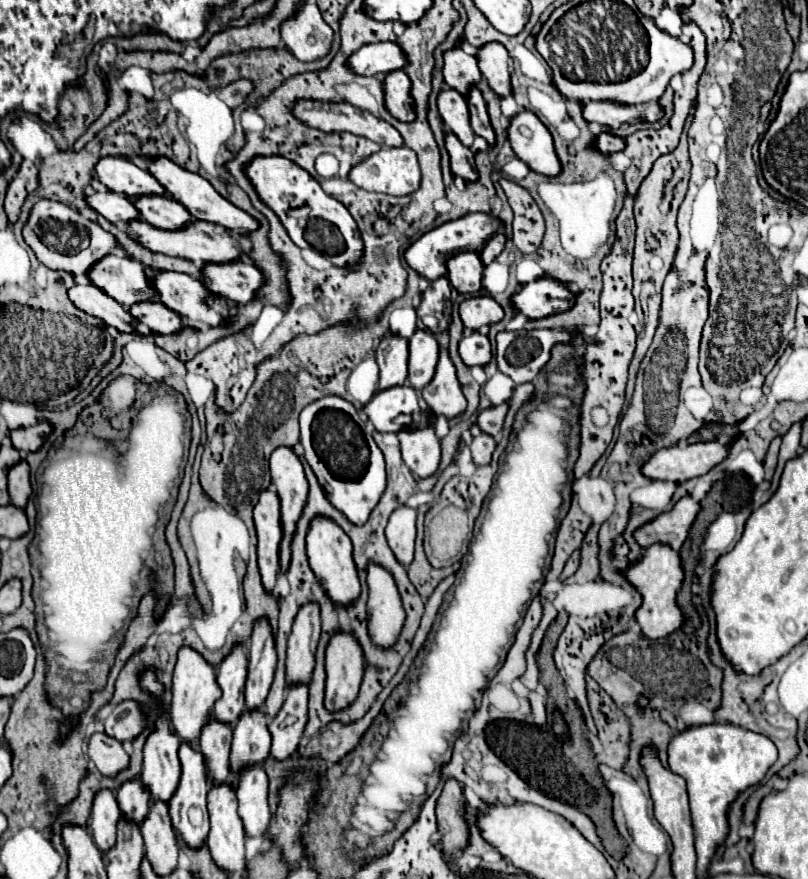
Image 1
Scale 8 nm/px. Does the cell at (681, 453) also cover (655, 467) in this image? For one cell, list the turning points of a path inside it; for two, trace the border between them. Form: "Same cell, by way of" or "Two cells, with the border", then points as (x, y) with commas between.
Same cell, by way of (667, 460)

